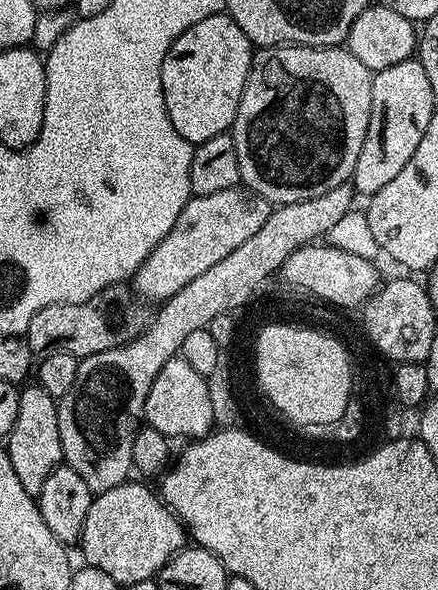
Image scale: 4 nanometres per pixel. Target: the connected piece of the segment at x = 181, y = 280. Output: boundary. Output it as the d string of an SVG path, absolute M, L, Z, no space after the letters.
M246 187L217 191L217 195L192 196L181 215L177 215L177 223L173 223L169 235L153 247L145 263L135 272L133 288L136 294L148 303L162 303L177 295L181 287L209 271L209 267L221 263L221 259L241 247L245 239L253 239L253 235L261 231L265 219L269 219L272 208L270 201Z

